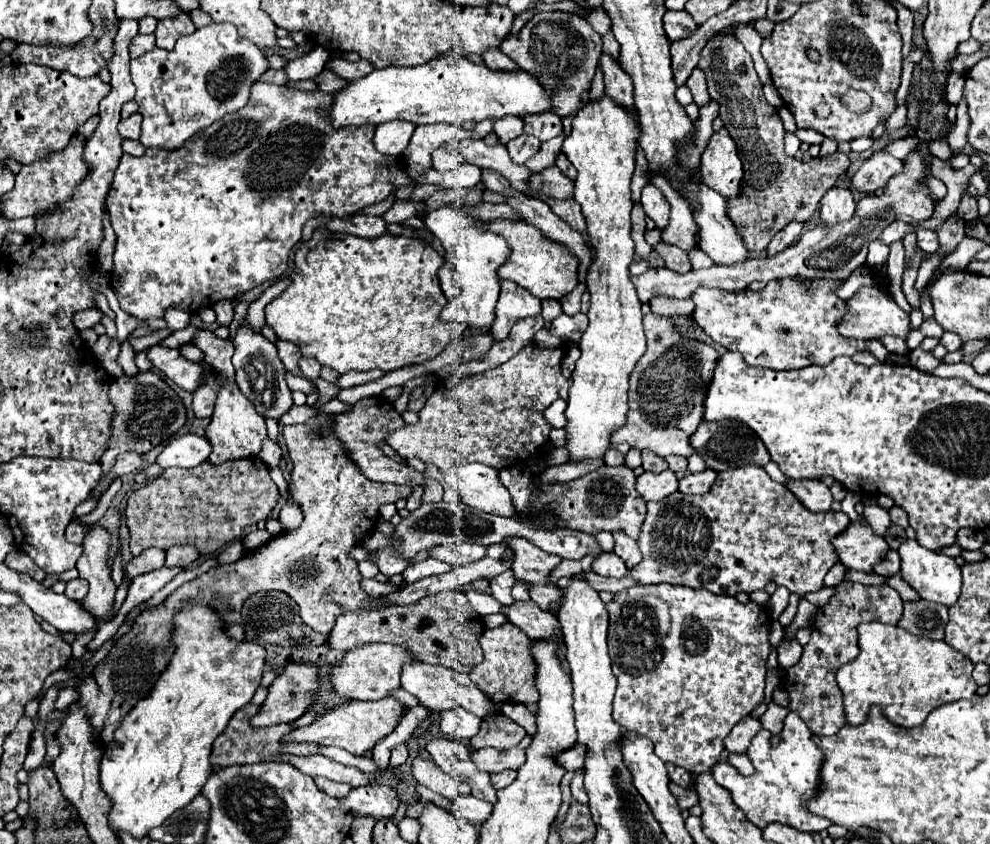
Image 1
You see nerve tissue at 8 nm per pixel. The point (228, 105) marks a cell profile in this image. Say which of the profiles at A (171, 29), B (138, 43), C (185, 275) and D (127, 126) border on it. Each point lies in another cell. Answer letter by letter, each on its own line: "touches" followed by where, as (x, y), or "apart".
A: touches (176, 42)
B: touches (144, 52)
C: touches (206, 126)
D: touches (140, 124)

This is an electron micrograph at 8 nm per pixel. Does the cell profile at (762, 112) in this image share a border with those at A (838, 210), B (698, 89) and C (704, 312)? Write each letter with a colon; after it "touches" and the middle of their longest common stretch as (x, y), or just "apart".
A: touches (825, 192)
B: touches (706, 80)
C: apart

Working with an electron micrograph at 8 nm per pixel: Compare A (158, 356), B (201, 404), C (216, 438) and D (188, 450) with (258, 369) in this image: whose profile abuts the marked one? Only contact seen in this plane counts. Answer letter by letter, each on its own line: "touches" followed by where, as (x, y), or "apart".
A: apart
B: apart
C: touches (248, 399)
D: apart

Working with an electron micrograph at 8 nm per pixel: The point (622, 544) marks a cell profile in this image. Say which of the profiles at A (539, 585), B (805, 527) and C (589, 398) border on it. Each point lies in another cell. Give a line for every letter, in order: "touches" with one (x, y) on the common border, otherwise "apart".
A: apart
B: touches (641, 554)
C: apart

